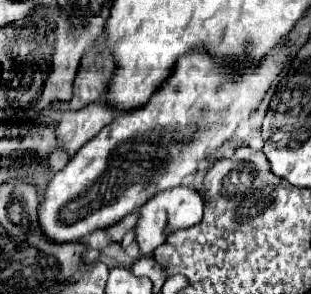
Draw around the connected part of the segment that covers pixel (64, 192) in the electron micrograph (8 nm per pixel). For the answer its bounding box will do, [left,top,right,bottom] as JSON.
[39,43,289,243]

